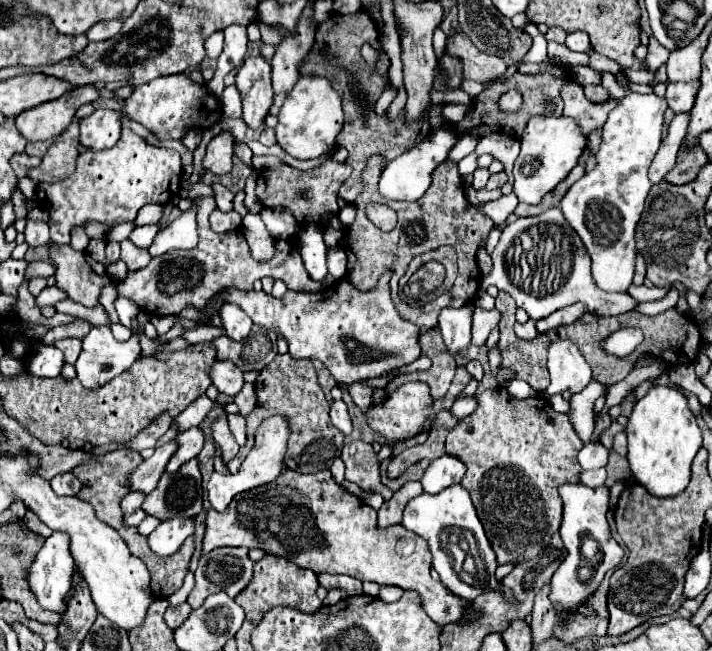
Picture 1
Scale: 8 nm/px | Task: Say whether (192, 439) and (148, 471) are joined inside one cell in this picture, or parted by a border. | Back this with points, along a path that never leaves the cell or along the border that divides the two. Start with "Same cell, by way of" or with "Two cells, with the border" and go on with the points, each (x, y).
Two cells, with the border (166, 472), (166, 465), (168, 465), (168, 461), (172, 458), (172, 455), (174, 455), (174, 453), (176, 453), (176, 451), (178, 450), (177, 438)

